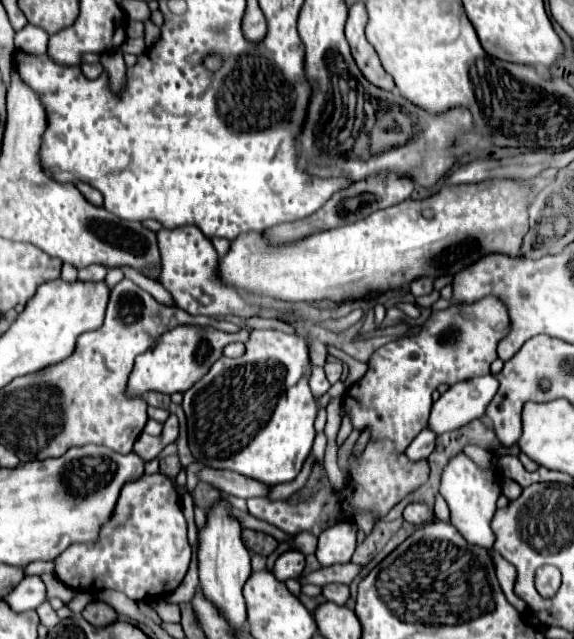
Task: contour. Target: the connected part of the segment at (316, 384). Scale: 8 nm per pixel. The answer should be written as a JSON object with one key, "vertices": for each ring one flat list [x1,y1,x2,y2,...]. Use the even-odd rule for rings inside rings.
{"vertices":[[313,367,311,369,311,377,309,377,309,387,313,391,313,395,323,395,329,389,329,381,325,377,323,367]]}

